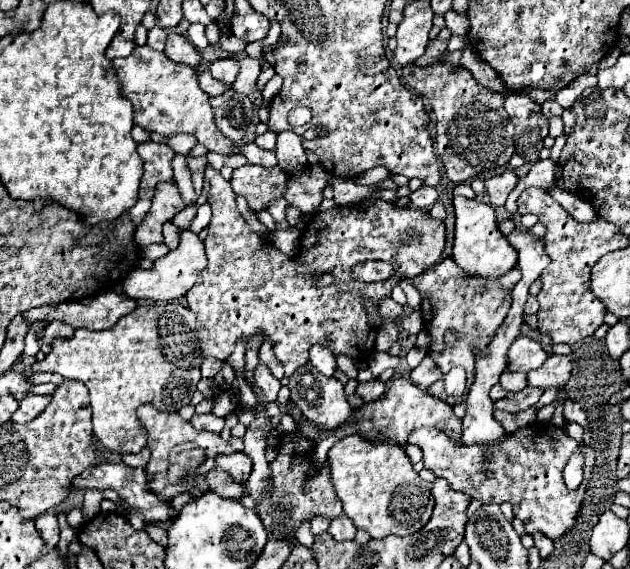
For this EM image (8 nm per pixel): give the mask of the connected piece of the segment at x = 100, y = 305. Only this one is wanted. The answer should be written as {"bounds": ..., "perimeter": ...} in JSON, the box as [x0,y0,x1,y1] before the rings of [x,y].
{"bounds":[25,293,139,329],"perimeter":[[[101,293],[97,295],[89,305],[85,303],[75,303],[75,301],[65,301],[65,303],[49,303],[41,305],[35,309],[25,311],[25,319],[31,323],[37,321],[63,321],[69,323],[71,327],[79,329],[111,329],[121,317],[129,315],[139,303],[129,299],[123,293]]]}

